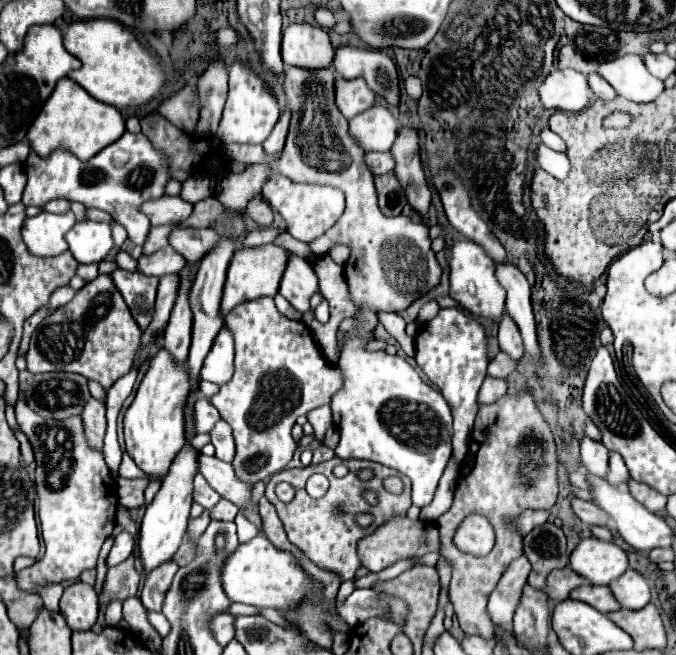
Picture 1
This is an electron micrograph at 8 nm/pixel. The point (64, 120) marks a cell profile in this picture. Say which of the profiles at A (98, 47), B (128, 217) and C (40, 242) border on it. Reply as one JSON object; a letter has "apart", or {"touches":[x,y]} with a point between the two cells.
{"A":{"touches":[92,95]},"B":{"touches":[75,155]},"C":"apart"}

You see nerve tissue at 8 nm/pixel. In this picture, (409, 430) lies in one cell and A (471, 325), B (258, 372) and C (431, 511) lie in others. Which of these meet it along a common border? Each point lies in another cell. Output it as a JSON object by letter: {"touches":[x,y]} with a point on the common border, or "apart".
{"A":{"touches":[446,403]},"B":{"touches":[340,386]},"C":{"touches":[438,484]}}

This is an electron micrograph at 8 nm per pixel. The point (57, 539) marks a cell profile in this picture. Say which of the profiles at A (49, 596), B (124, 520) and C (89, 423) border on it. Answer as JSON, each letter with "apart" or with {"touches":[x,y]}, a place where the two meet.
{"A":{"touches":[47,584]},"B":{"touches":[115,514]},"C":{"touches":[85,437]}}

